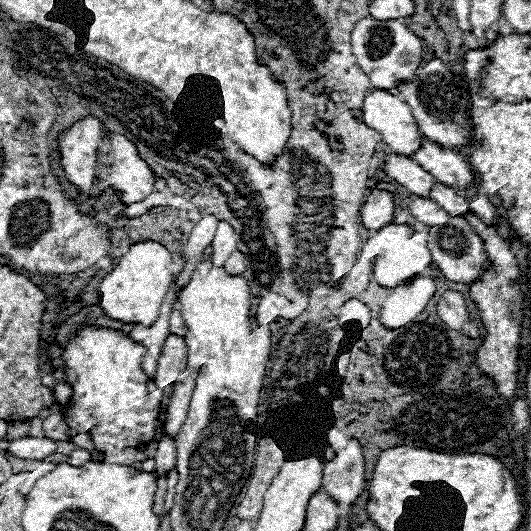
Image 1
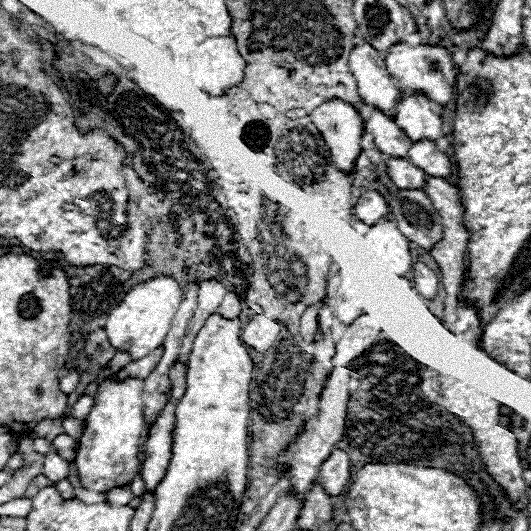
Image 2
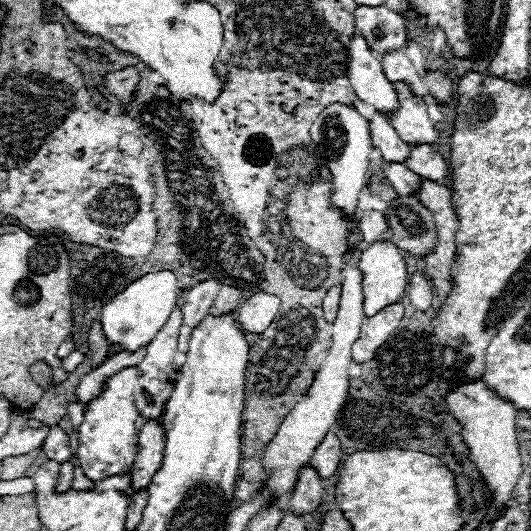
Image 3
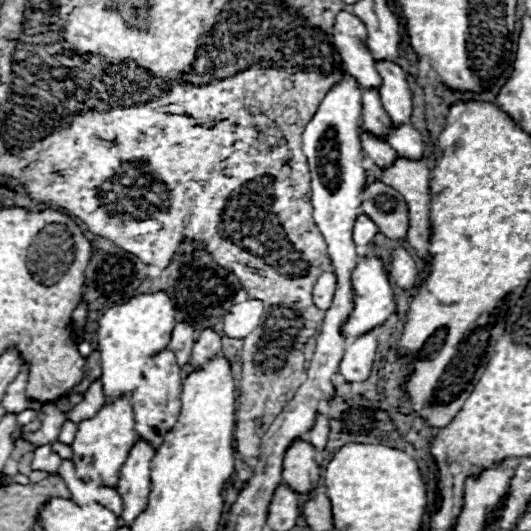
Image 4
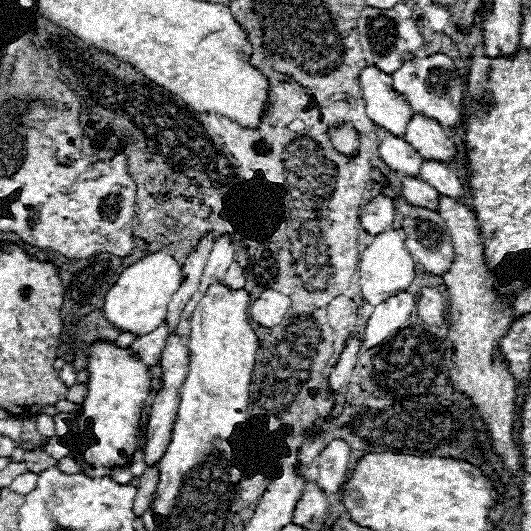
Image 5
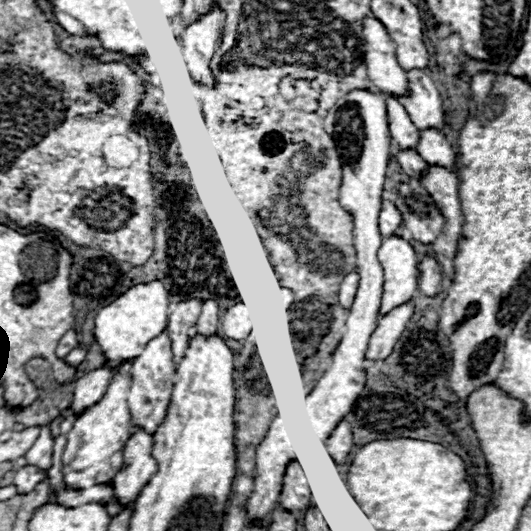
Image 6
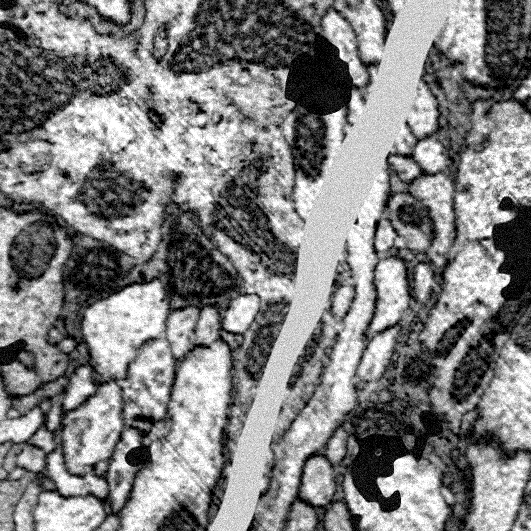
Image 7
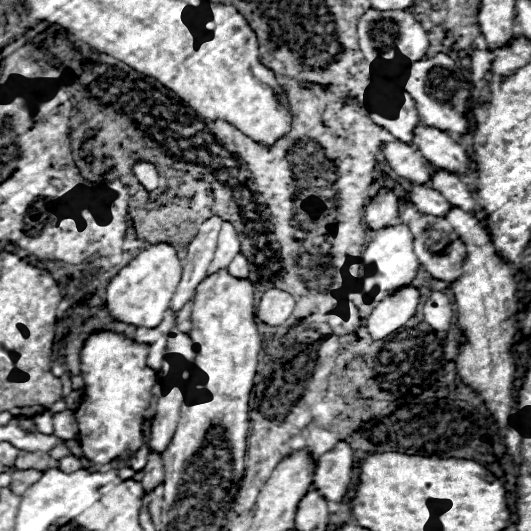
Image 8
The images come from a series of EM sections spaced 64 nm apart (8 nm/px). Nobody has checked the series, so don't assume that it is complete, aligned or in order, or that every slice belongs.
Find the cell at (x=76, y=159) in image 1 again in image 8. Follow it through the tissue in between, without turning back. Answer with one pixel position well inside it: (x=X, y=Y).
(x=146, y=173)

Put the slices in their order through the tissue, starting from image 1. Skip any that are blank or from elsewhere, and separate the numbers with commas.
1, 8, 5, 2, 3, 6, 7, 4

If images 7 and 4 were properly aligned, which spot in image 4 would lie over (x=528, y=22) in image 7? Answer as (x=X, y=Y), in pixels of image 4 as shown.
(x=507, y=14)

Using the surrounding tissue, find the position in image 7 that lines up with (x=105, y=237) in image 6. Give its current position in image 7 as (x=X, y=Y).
(x=101, y=226)

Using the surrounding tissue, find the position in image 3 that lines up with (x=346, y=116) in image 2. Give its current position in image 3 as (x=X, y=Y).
(x=350, y=128)

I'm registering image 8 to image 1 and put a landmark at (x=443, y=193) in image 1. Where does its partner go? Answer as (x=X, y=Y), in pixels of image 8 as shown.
(x=451, y=187)

